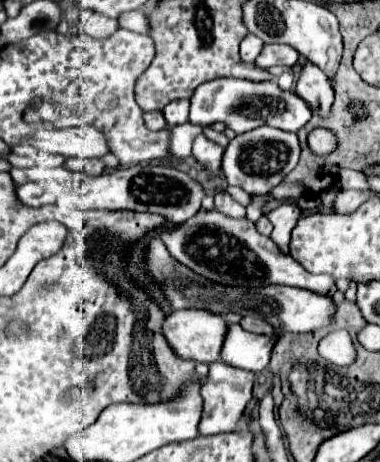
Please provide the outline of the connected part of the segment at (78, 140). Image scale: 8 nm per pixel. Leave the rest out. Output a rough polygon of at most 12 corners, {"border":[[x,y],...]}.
{"border":[[94,126],[38,130],[26,142],[40,152],[66,158],[108,154]]}

